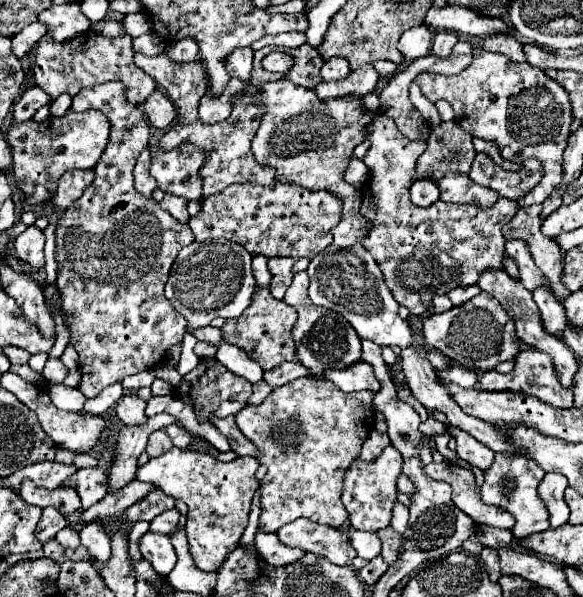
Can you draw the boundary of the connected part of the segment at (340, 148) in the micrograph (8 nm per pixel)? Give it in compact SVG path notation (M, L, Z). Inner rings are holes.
M290 80L268 82L260 92L260 106L266 110L260 128L252 140L252 152L258 164L276 168L282 182L300 184L308 190L330 190L342 204L342 222L332 230L334 244L340 248L354 246L368 236L370 220L360 214L360 190L344 180L344 170L352 150L366 140L372 112L364 108L360 94L342 98L316 98L312 88L296 86Z

